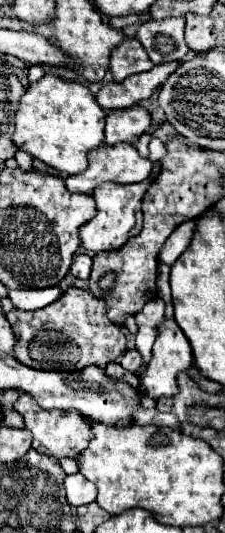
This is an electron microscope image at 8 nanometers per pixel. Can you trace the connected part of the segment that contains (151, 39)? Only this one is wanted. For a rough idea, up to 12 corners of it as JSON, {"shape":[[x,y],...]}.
{"shape":[[183,17],[145,21],[135,39],[159,65],[183,61]]}

